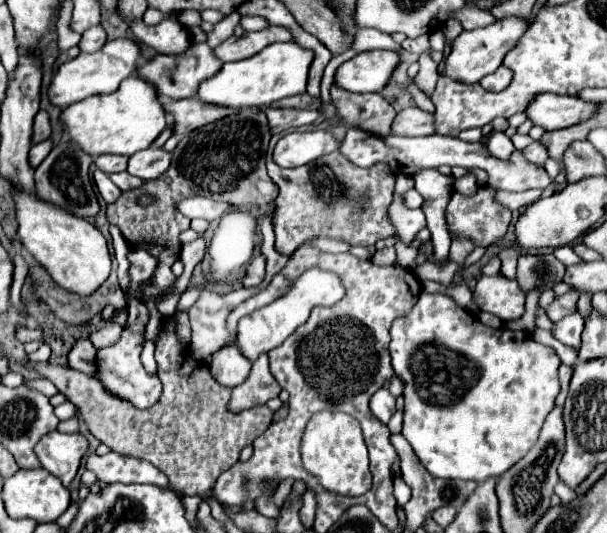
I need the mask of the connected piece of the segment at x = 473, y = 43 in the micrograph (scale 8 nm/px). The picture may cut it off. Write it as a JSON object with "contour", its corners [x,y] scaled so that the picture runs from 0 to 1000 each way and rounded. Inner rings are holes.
{"contour":[[[832,34],[819,38],[815,45],[802,53],[786,53],[786,56],[763,56],[743,83],[743,98],[730,120],[727,139],[736,146],[746,146],[750,154],[766,154],[766,158],[786,158],[792,154],[796,143],[812,139],[825,116],[829,105],[852,83],[852,75],[862,68],[862,60],[871,53],[871,38],[858,34]]]}

